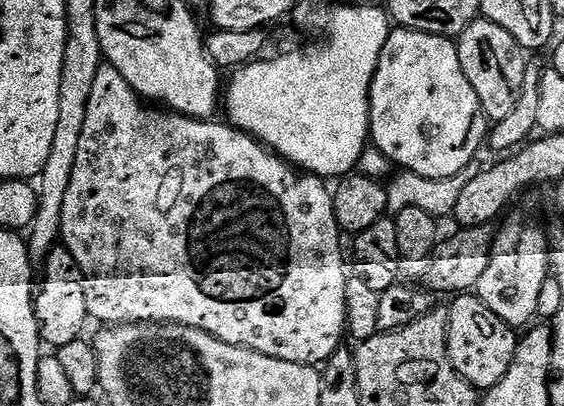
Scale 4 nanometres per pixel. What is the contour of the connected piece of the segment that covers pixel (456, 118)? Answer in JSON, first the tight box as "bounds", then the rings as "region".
{"bounds":[369,25,487,173],"region":[[[413,25],[390,30],[369,94],[369,134],[372,146],[378,152],[383,147],[397,147],[389,159],[406,168],[410,163],[422,160],[440,173],[447,173],[455,170],[480,145],[481,138],[484,135],[486,138],[487,127],[485,131],[484,121],[477,119],[477,114],[483,111],[483,104],[463,71],[456,42],[433,31],[436,30],[418,29]]]}

